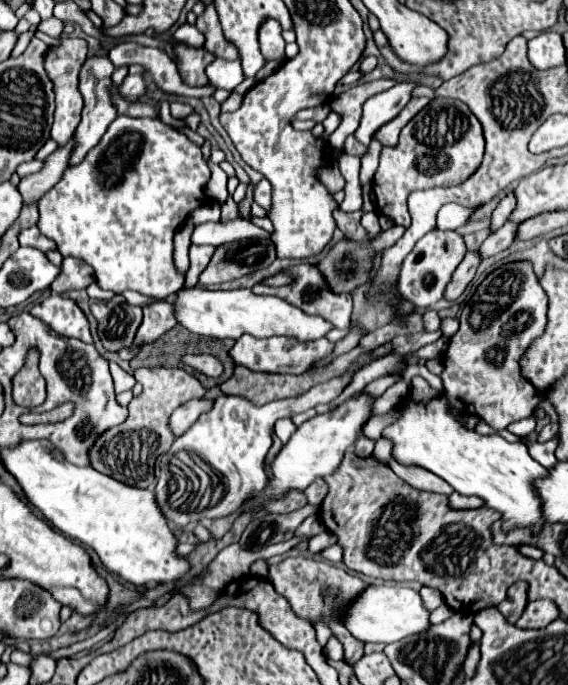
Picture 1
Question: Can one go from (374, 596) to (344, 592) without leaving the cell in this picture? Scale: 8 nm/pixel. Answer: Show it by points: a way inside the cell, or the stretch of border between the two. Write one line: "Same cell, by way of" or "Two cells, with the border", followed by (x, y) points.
Two cells, with the border (365, 643), (351, 633), (351, 630), (345, 625), (343, 617), (345, 617), (349, 607), (361, 597), (372, 583)

